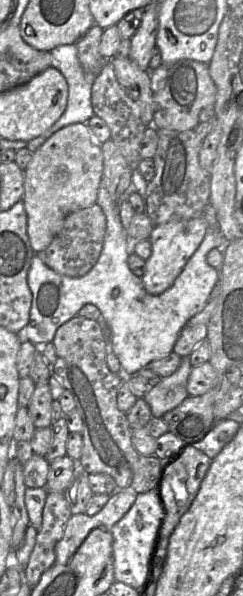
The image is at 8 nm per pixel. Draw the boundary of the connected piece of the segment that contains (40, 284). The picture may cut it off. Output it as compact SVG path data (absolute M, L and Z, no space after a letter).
M105 179L100 182L96 203L102 208L106 216L105 240L97 263L86 275L80 278L70 278L57 274L47 267L37 255L34 255L27 275L28 286L32 294L29 321L17 335L21 343L29 341L35 346L51 343L60 326L76 317L84 305L93 304L100 310L101 320L106 323L110 330L110 351L118 358L122 373L130 377L147 367L151 362L171 353L187 322L205 308L213 288L220 279L219 269L210 266L206 257L212 249L223 248L227 242L218 226L209 226L204 240L184 266L173 285L162 294L154 296L146 292L142 279L135 276L128 267L132 241L122 226L119 202L112 199L105 186Z

